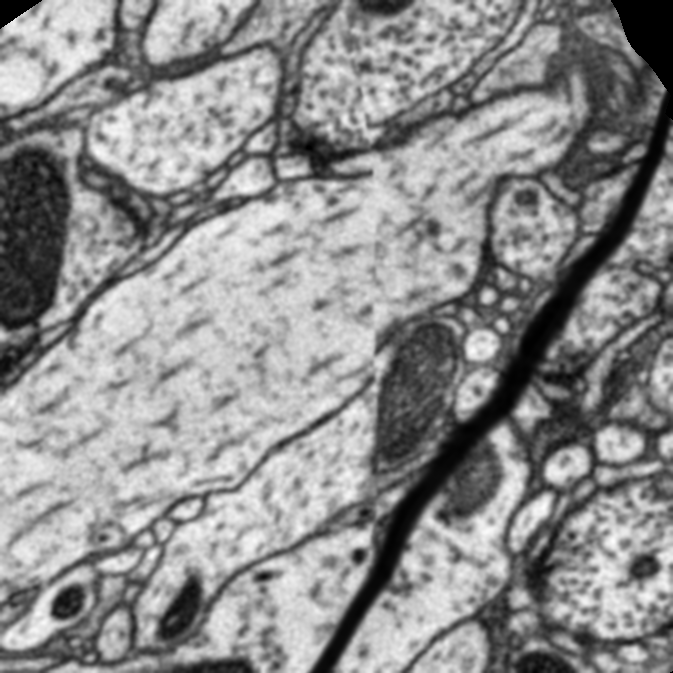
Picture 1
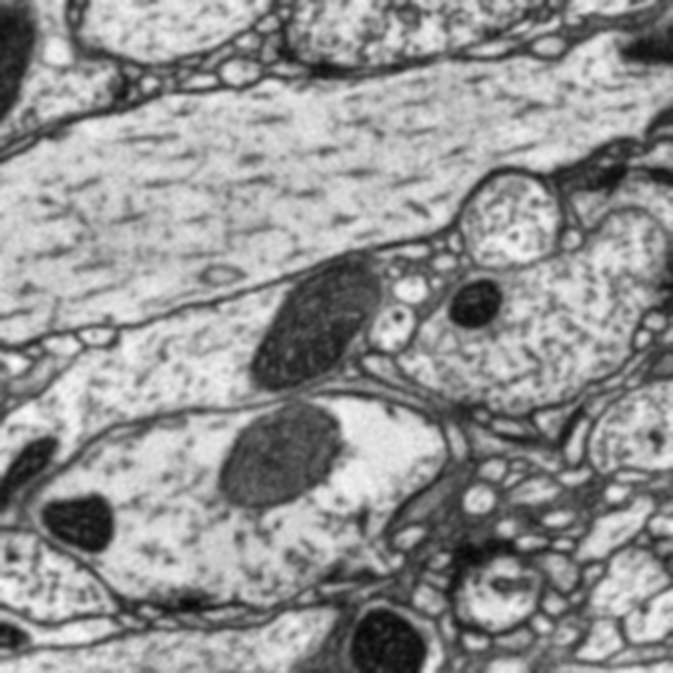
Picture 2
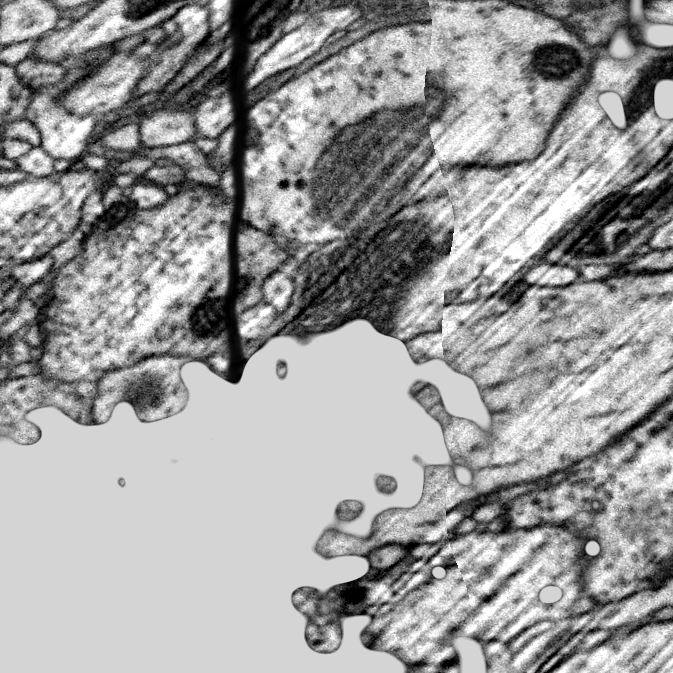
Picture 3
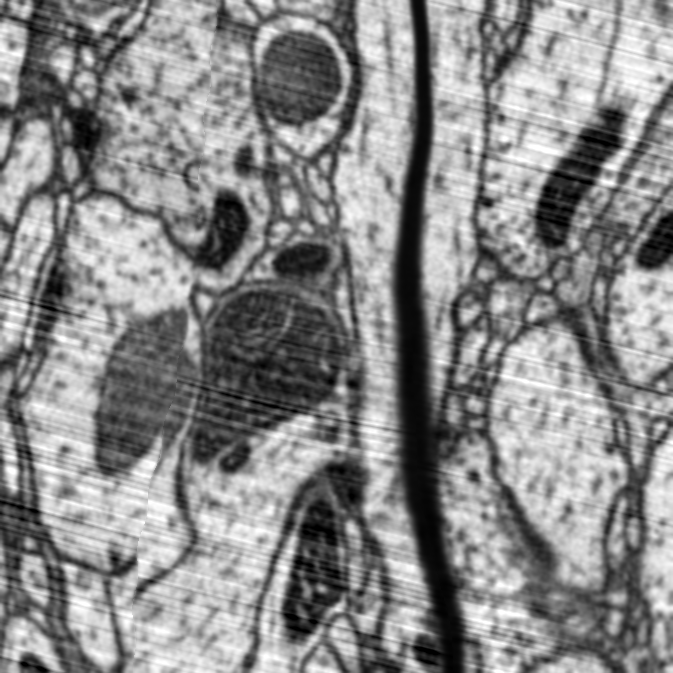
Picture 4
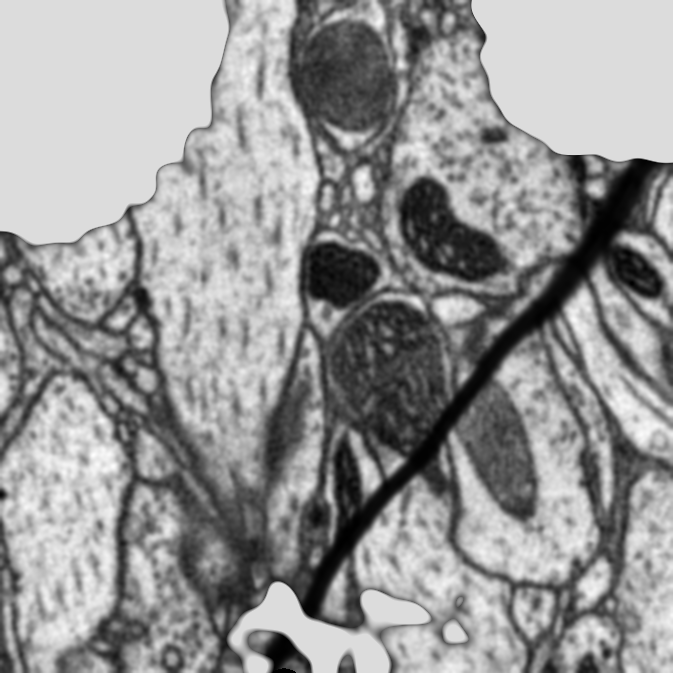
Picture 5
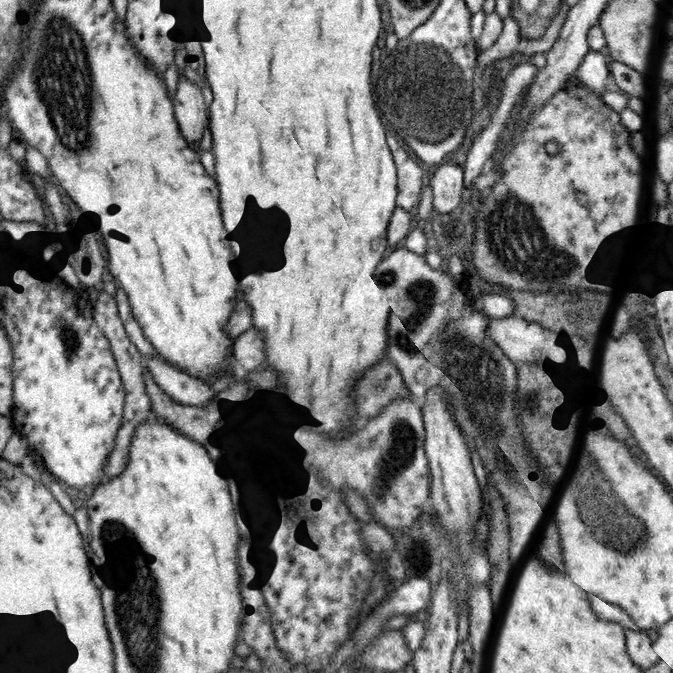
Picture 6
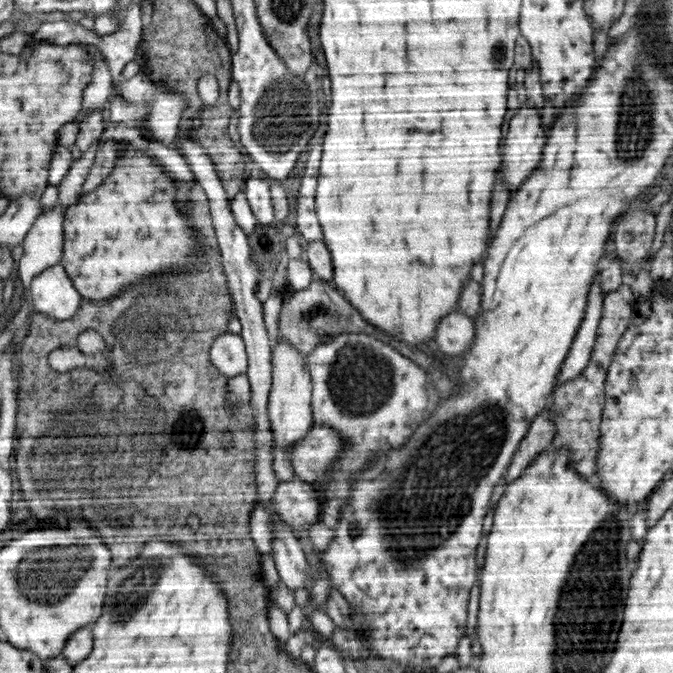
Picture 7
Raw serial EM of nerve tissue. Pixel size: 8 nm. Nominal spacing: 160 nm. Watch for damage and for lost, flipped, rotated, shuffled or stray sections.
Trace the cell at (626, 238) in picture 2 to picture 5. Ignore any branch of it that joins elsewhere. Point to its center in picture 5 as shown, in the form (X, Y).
(482, 176)

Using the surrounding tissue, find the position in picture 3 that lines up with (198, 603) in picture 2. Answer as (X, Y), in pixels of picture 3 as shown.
(425, 30)

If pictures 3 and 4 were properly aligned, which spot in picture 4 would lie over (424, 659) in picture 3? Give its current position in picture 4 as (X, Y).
(605, 315)

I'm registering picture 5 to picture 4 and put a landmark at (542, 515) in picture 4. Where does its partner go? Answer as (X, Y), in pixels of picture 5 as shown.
(67, 542)

